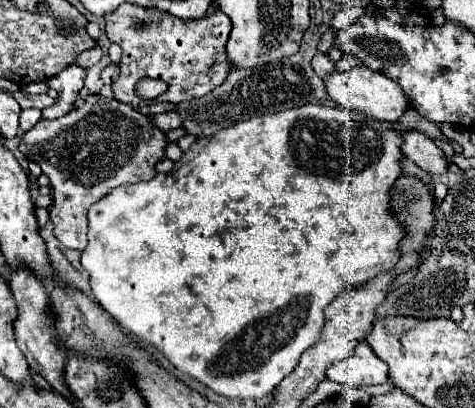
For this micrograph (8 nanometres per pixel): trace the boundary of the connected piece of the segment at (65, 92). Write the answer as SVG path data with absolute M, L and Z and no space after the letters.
M72 65L66 71L50 77L48 85L60 93L60 101L56 103L56 107L44 109L42 119L54 119L58 115L66 115L72 109L72 101L76 99L76 95L84 87L84 69L78 65L76 67Z

